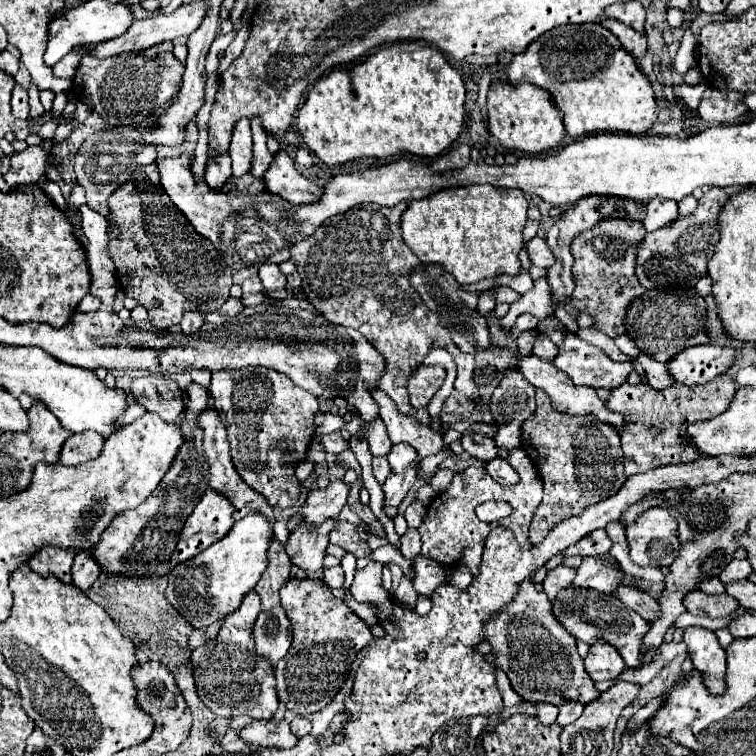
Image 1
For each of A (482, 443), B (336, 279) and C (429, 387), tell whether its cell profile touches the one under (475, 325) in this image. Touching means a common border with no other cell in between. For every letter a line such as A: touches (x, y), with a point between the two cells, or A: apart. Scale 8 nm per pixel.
A: apart
B: touches (430, 310)
C: apart

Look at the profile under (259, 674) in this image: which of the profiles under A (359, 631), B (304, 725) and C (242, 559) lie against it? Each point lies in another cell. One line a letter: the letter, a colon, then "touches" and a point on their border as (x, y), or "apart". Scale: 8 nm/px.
A: touches (275, 684)
B: apart
C: touches (240, 604)

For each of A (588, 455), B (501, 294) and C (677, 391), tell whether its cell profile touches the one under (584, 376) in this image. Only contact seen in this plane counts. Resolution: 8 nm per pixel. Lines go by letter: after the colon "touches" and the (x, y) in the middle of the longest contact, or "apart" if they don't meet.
A: apart
B: apart
C: touches (617, 386)

